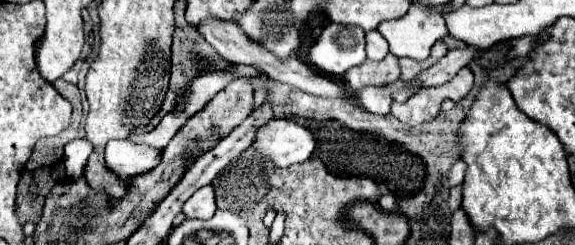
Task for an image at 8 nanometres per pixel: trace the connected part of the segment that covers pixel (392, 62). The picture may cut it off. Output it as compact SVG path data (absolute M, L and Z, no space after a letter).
M391 53L383 61L365 61L359 67L349 69L343 75L343 81L349 83L349 87L357 93L363 87L385 87L399 79L399 59L391 57Z

